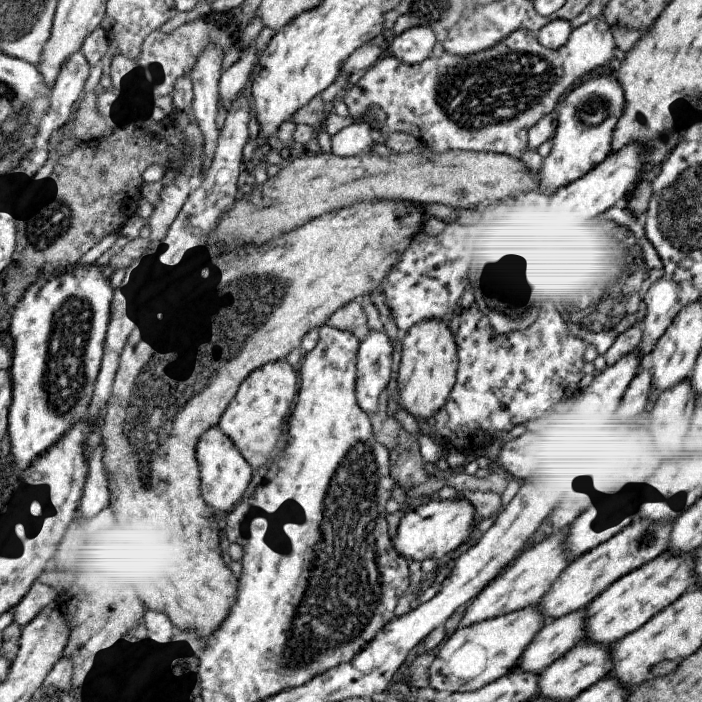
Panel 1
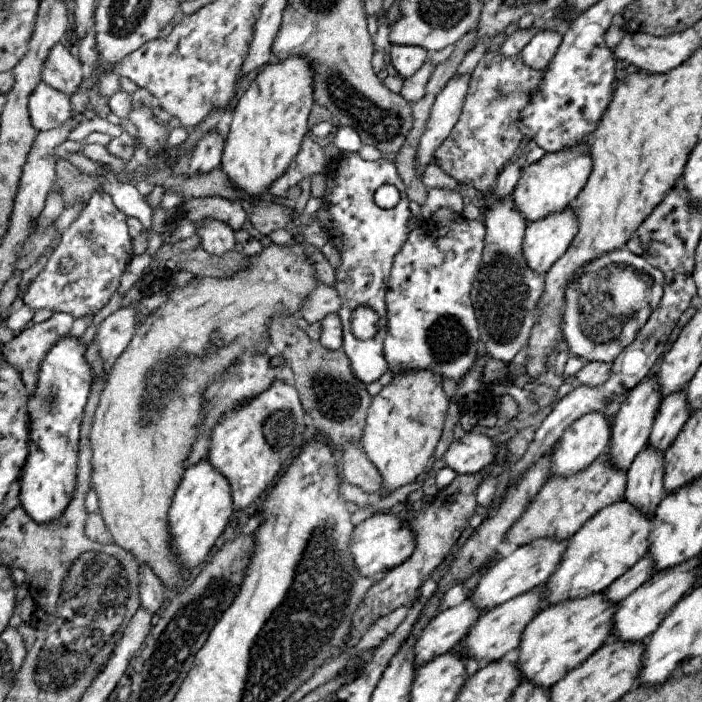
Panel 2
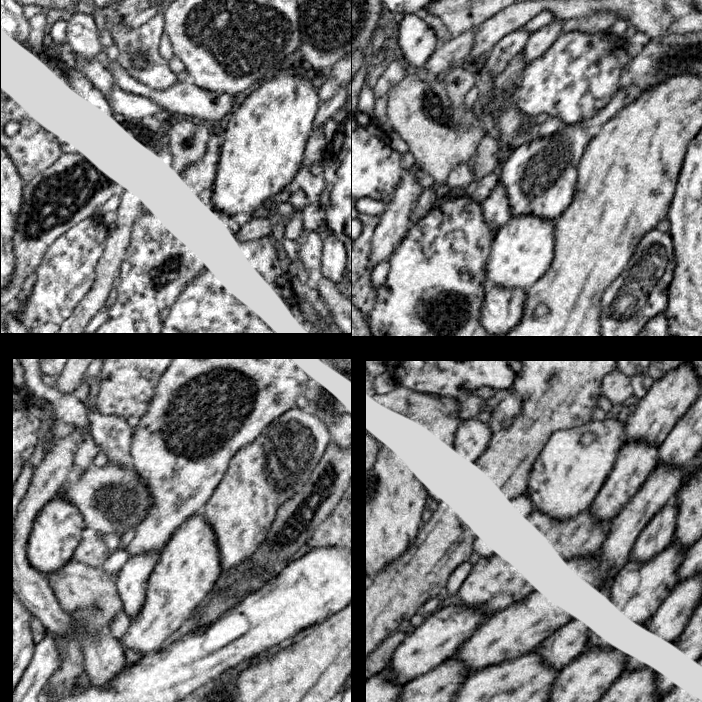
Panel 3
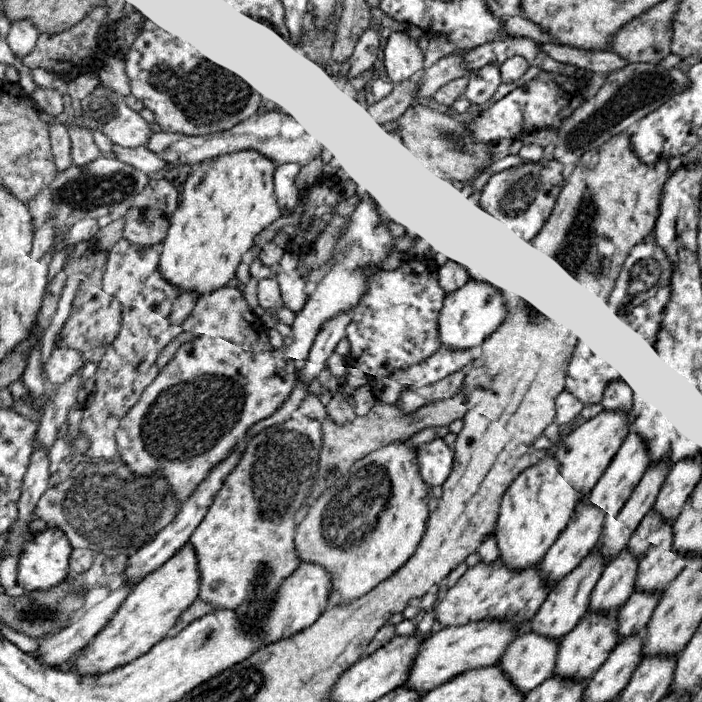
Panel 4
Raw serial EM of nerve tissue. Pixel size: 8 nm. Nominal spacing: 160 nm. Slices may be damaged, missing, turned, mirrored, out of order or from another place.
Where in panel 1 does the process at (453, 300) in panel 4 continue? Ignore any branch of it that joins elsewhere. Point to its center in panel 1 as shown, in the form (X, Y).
(608, 184)

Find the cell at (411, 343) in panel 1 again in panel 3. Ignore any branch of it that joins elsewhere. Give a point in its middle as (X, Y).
(382, 512)

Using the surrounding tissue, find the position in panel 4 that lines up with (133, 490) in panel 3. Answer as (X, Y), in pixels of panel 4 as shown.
(121, 501)

